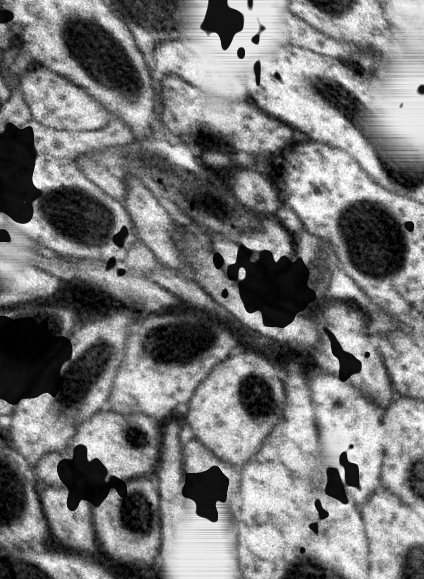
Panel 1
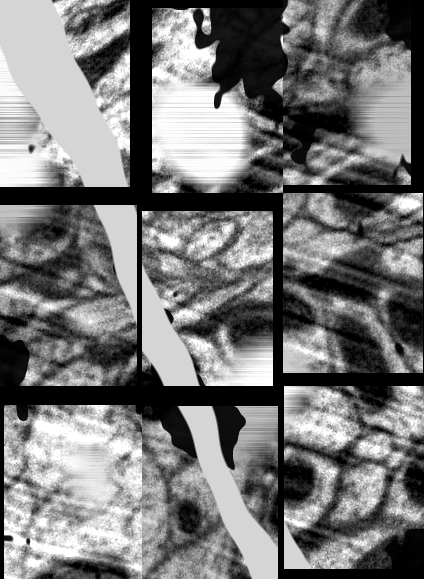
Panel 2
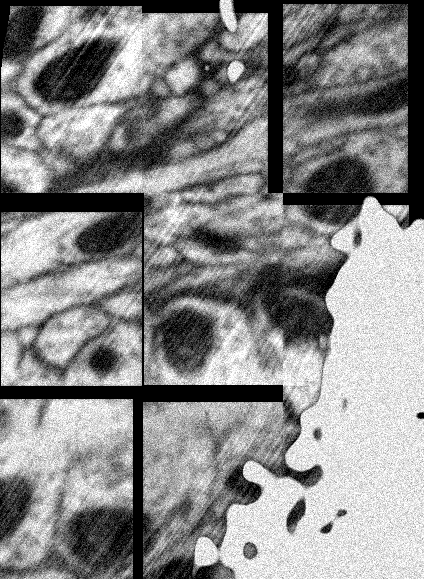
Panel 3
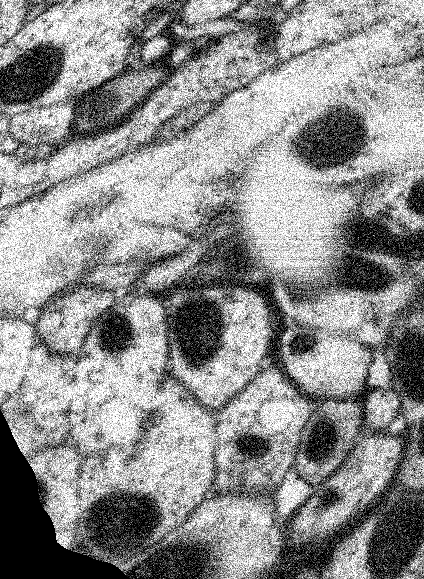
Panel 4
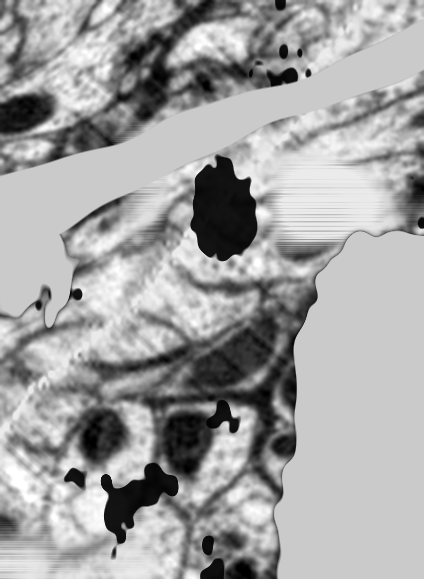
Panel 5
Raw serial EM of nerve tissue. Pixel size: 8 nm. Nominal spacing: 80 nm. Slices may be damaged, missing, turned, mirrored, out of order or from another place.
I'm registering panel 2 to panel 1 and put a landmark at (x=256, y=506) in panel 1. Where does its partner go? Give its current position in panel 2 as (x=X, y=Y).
(x=149, y=493)

